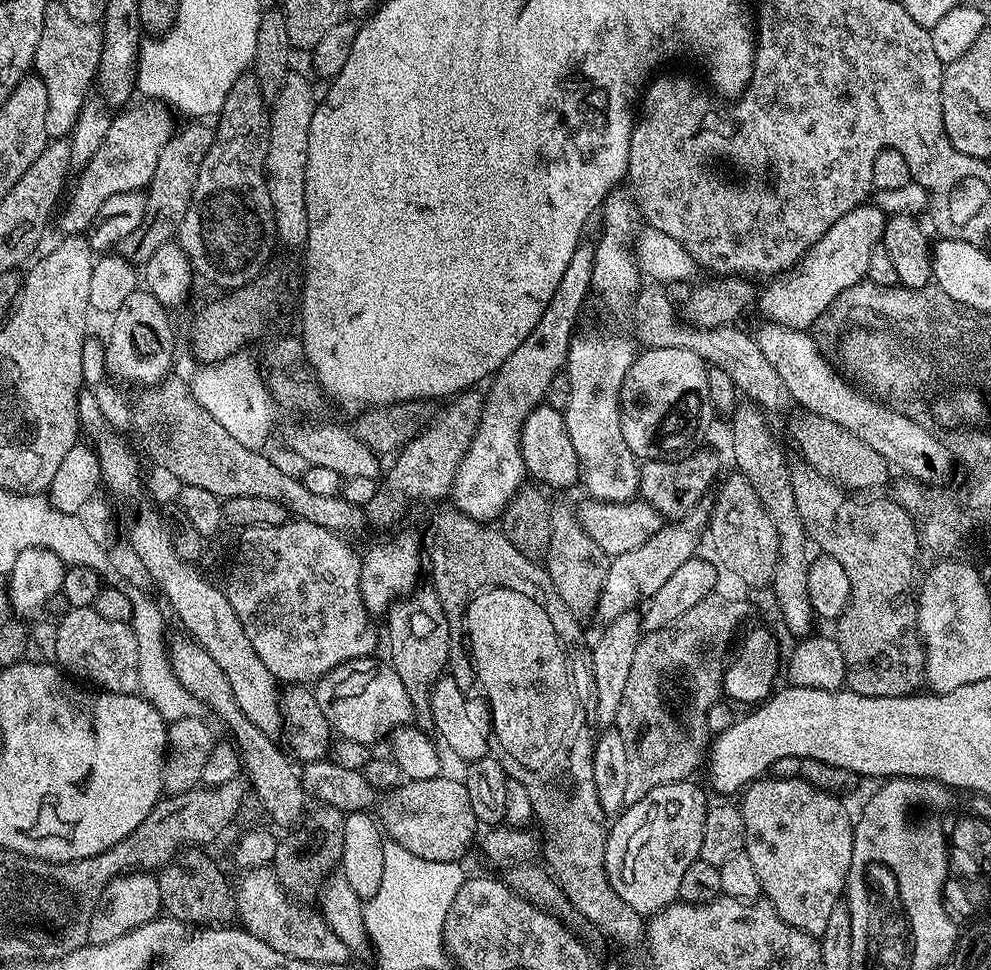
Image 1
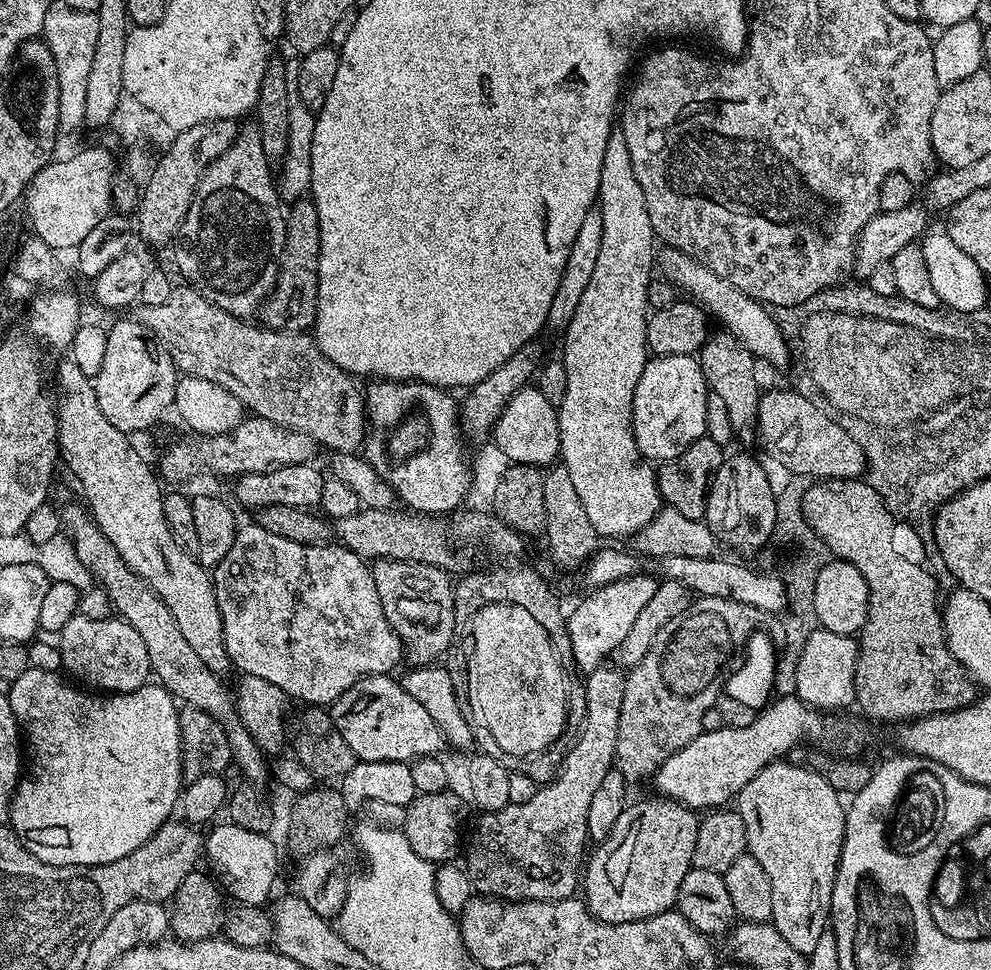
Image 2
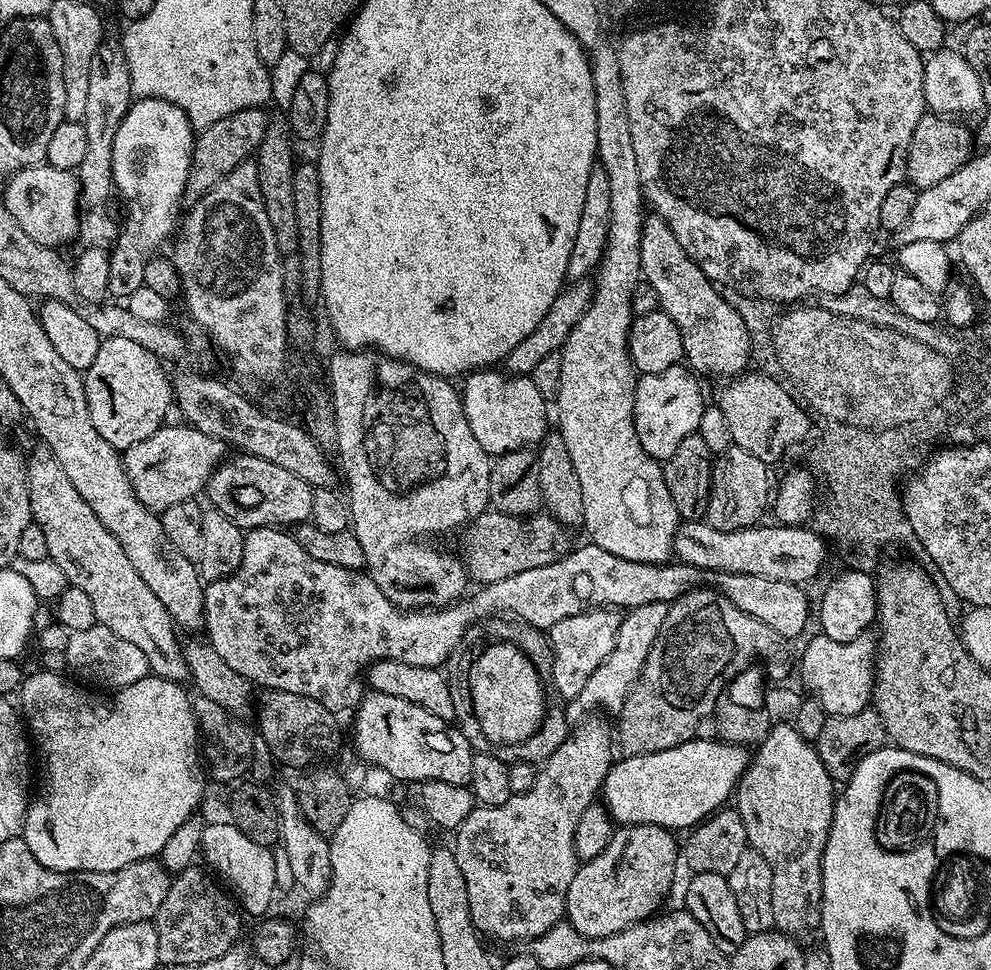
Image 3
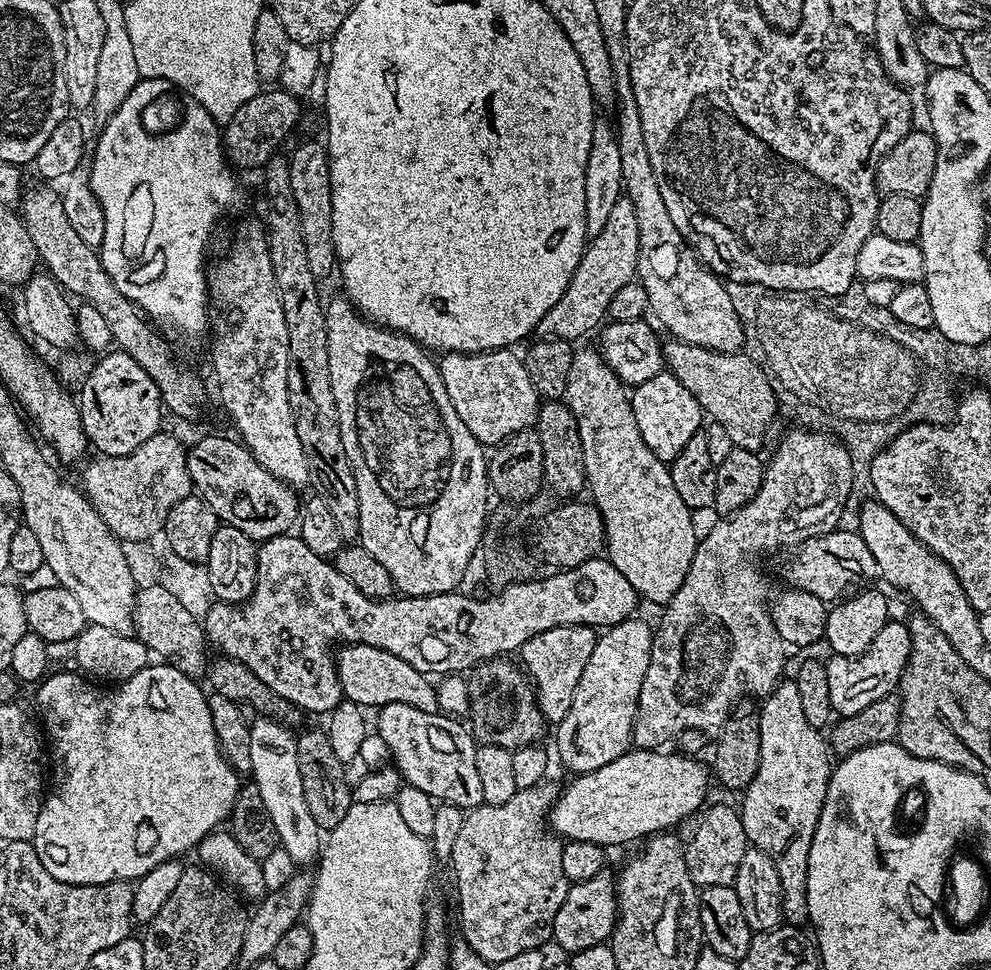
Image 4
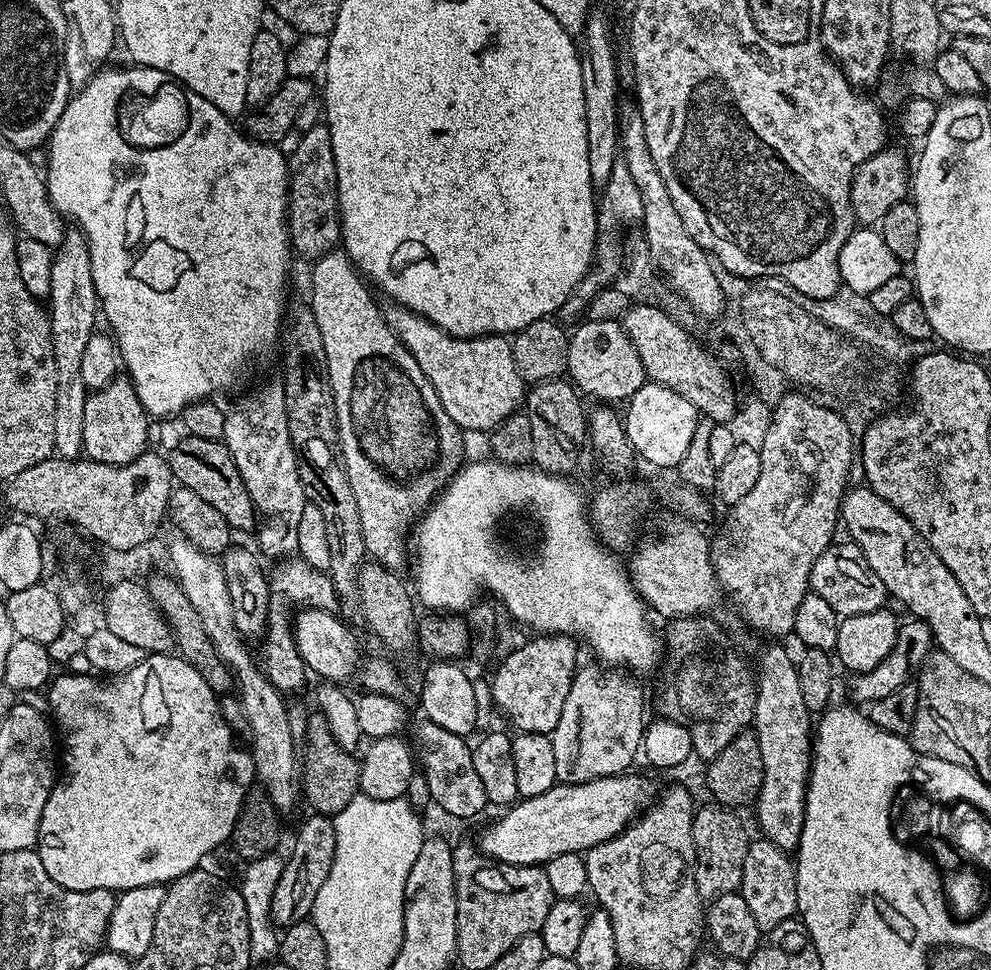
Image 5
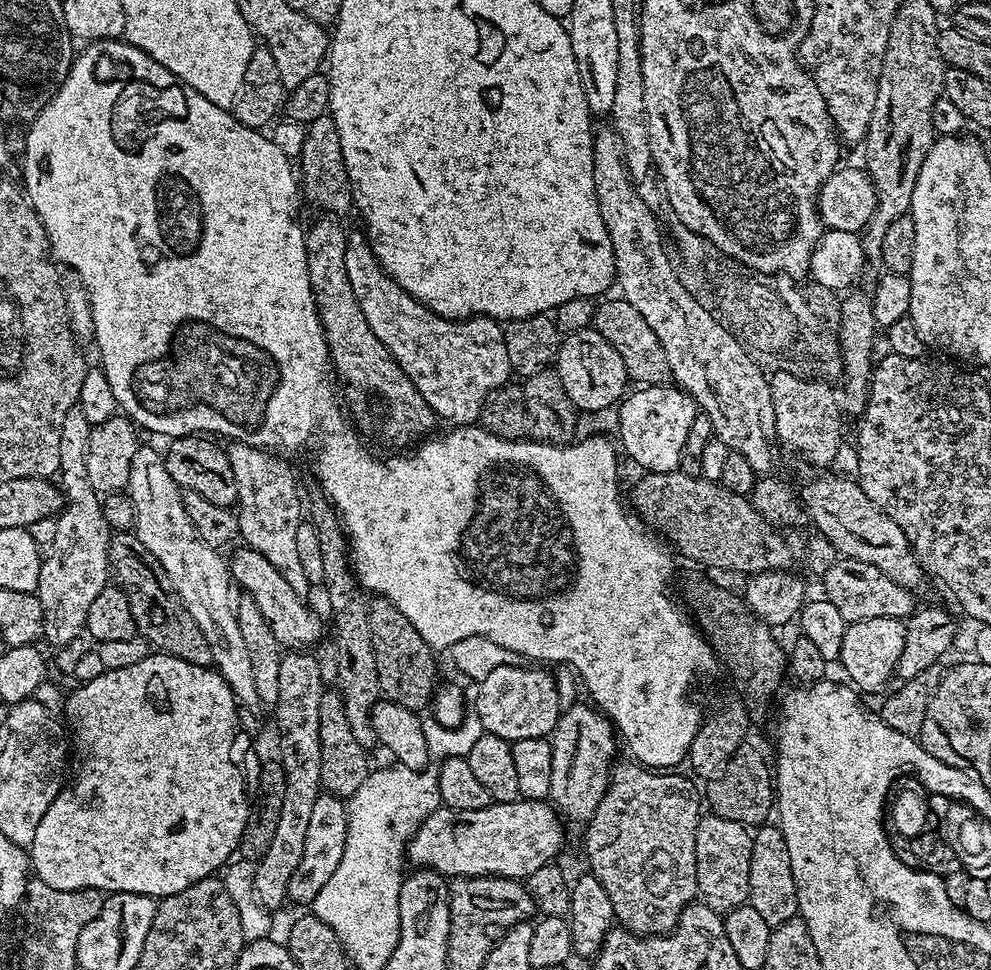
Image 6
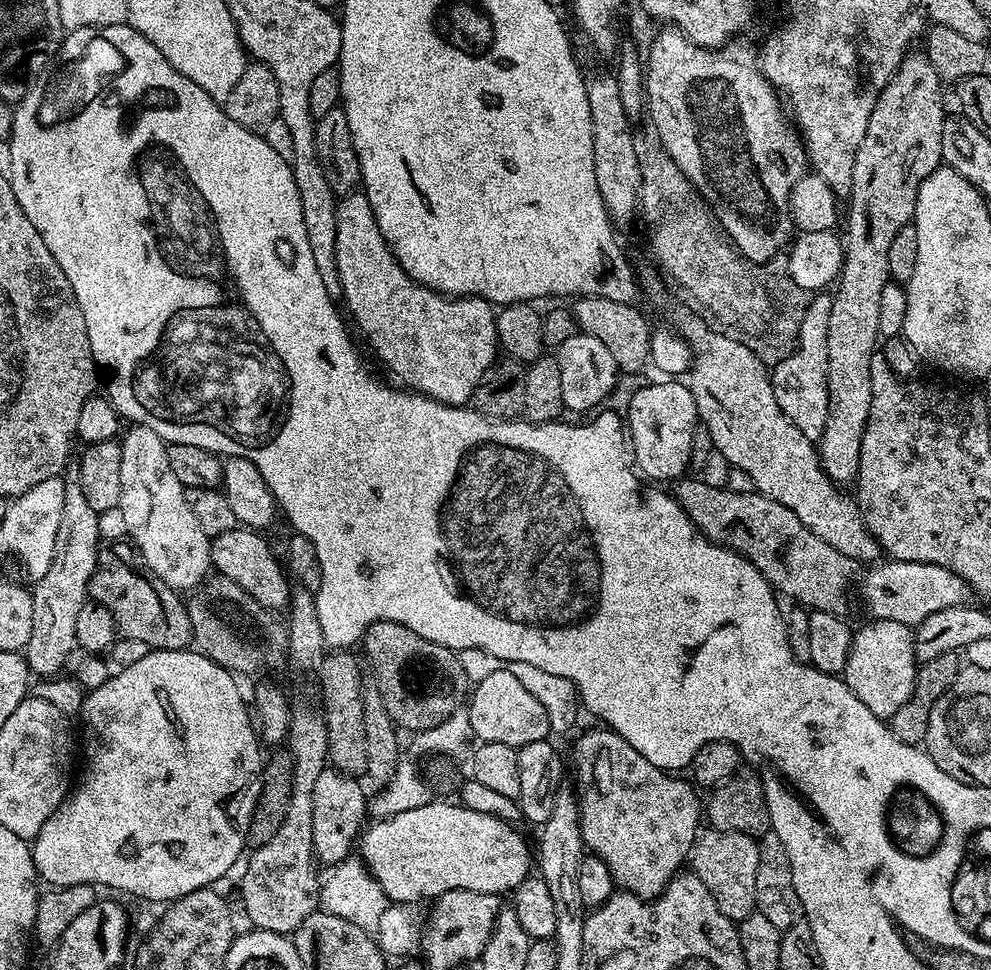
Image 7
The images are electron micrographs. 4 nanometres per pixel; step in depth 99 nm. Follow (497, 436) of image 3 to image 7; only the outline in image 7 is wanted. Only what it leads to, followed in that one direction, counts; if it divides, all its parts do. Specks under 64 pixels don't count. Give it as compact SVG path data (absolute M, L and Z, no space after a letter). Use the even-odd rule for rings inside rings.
M360 190L339 197L336 205L336 269L340 279L340 296L348 303L347 315L350 320L352 315L351 323L360 327L369 346L401 380L399 383L443 404L467 405L489 368L498 360L496 312L493 305L480 296L445 296L433 288L422 286L417 280L411 280L382 238L374 210L370 210L370 202Z

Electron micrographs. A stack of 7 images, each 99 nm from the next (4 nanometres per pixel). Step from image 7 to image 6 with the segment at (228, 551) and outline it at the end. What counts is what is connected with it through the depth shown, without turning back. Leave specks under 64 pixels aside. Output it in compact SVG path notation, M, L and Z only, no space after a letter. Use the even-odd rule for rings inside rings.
M240 546L233 556L230 556L230 575L237 585L244 587L243 591L251 596L252 601L262 610L262 618L274 630L274 638L278 638L281 649L304 650L308 644L316 644L324 636L324 624L307 608L305 597L294 594L294 589L258 552L247 546Z

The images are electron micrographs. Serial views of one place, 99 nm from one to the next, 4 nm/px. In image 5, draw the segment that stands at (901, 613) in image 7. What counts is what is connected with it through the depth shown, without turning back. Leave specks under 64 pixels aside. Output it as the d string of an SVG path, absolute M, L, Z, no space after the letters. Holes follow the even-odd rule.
M851 542L843 543L829 544L828 549L814 562L808 579L811 591L826 598L826 602L830 602L832 609L841 618L854 614L870 614L874 610L885 607L889 594L882 578L878 578L878 574L870 570L858 545Z

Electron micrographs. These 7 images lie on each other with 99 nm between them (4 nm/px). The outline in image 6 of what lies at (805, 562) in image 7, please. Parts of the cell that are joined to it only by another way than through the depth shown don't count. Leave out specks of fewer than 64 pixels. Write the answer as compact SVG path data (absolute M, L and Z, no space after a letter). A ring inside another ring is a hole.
M677 470L675 472L644 472L643 475L641 475L641 480L632 488L632 500L630 496L630 504L636 515L639 516L653 532L663 536L665 541L667 541L679 555L681 552L682 555L689 556L690 559L697 560L700 564L709 564L710 567L721 568L724 572L744 572L743 574L755 574L757 572L786 572L795 569L795 564L803 562L804 555L808 552L808 544L798 533L792 532L796 530L785 530L783 527L772 524L764 516L764 513L753 506L751 499L749 499L748 496L734 494L734 490L726 490L726 486L707 480L707 478L701 474L694 474L694 476L691 476L690 473L684 471L685 470Z

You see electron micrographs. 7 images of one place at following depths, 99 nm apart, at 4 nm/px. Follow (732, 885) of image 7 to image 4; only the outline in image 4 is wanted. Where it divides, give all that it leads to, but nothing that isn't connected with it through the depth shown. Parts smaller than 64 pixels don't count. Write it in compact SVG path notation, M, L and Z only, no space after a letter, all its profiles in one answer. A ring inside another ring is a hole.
M716 804L713 808L708 806L703 809L702 815L696 822L692 837L686 840L684 854L690 878L700 888L735 885L738 866L742 866L742 854L746 854L750 846L739 811L728 804Z

